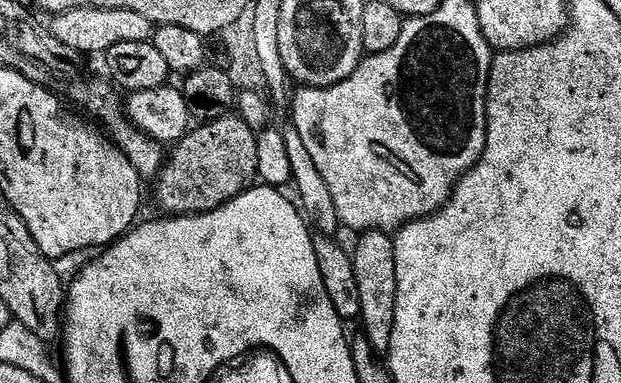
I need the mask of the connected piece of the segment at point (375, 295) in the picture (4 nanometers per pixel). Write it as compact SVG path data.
M367 230L361 235L358 247L353 247L352 257L356 268L356 284L360 288L362 305L361 325L366 325L364 337L374 345L375 351L386 352L390 348L390 337L394 327L394 305L396 304L396 256L394 239L380 230Z

